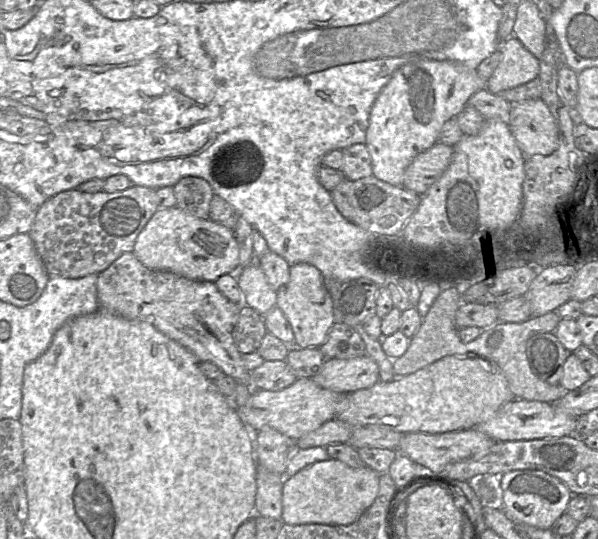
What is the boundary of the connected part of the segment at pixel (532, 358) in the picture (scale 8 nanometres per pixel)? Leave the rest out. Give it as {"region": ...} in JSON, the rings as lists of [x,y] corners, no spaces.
{"region":[[[537,333],[526,343],[526,355],[533,374],[550,385],[560,384],[563,365],[569,354],[554,333]]]}

